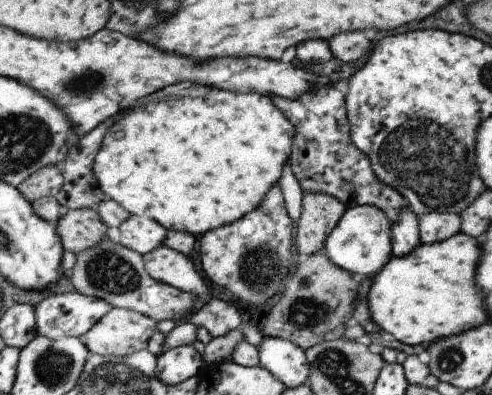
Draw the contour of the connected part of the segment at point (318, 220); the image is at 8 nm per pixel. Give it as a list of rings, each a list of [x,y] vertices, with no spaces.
[[[302,194],[300,216],[294,221],[294,249],[298,257],[321,252],[323,240],[335,228],[347,208],[334,196]]]

